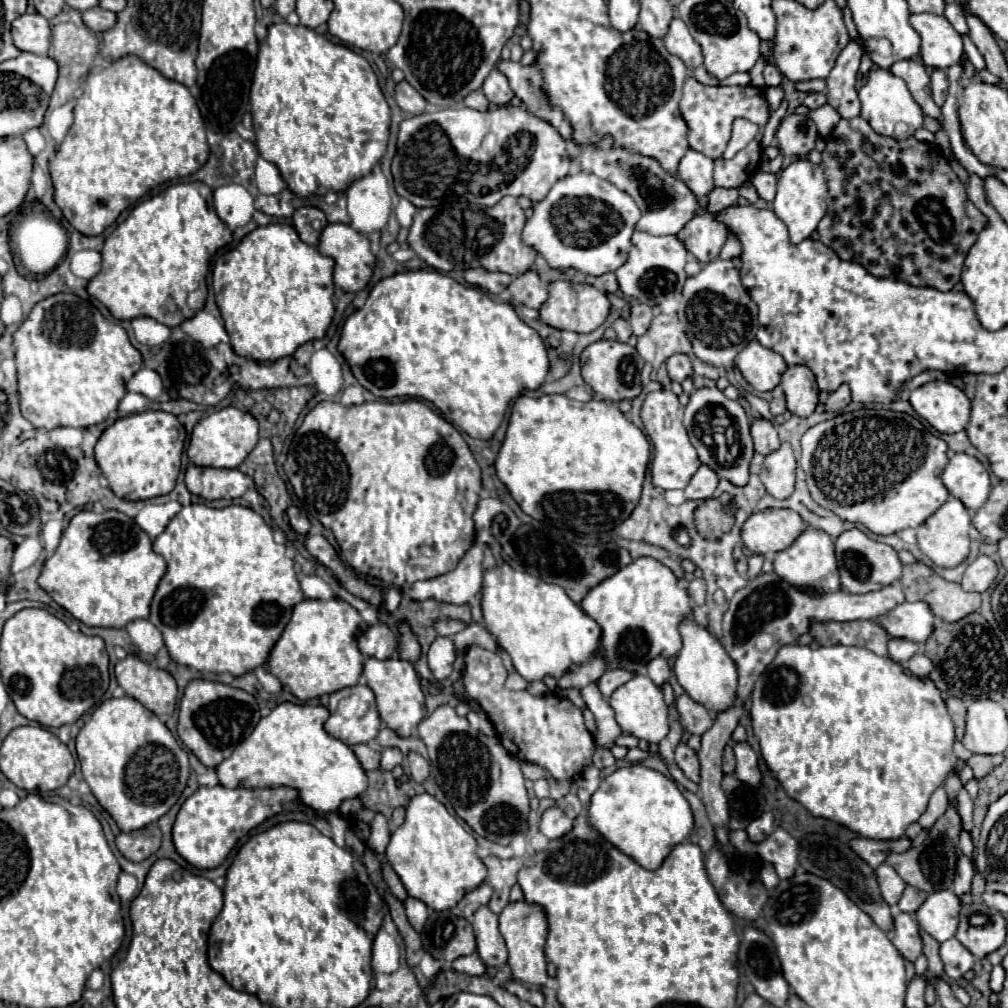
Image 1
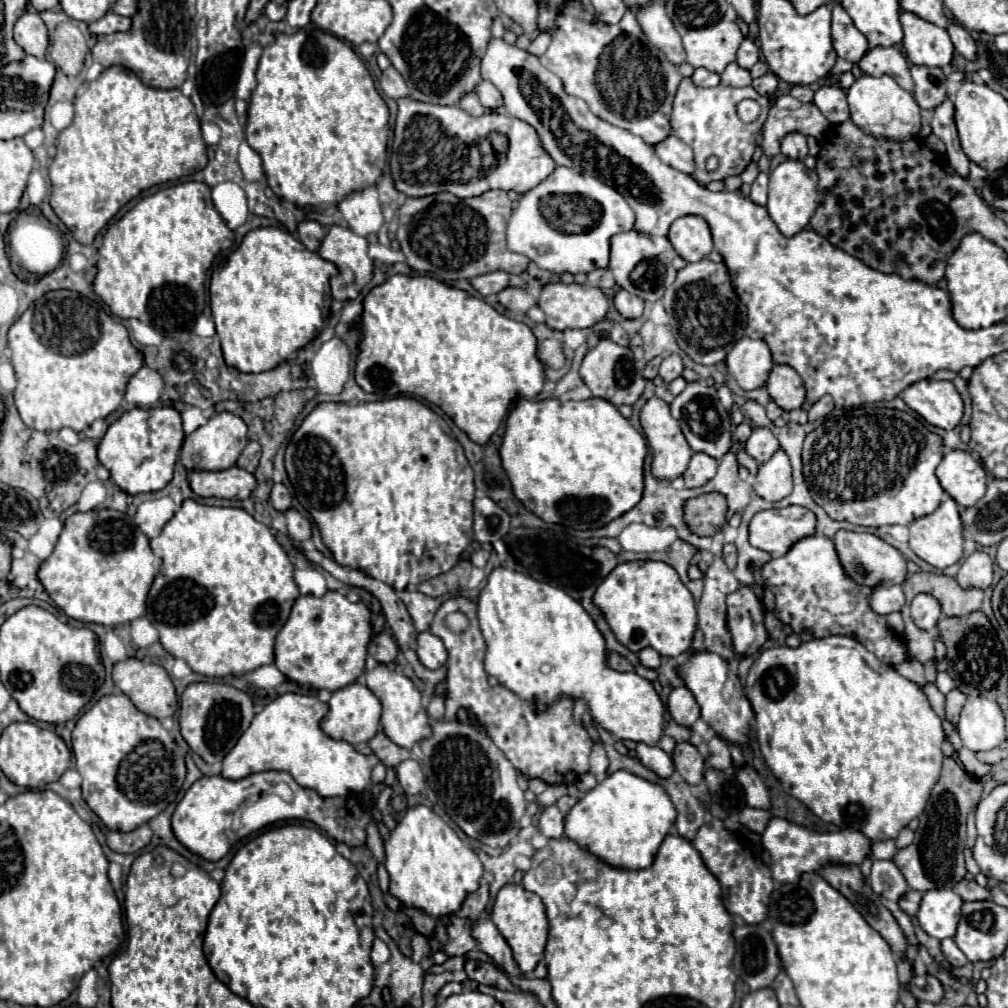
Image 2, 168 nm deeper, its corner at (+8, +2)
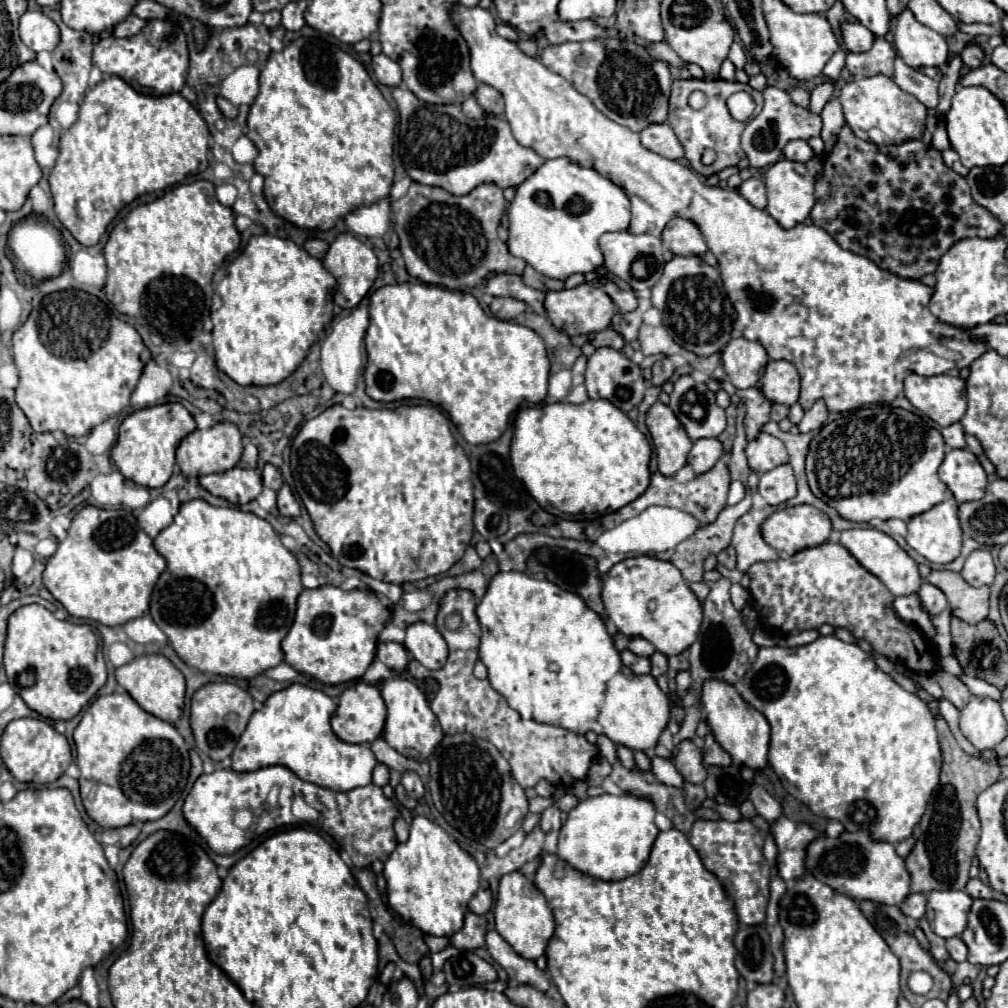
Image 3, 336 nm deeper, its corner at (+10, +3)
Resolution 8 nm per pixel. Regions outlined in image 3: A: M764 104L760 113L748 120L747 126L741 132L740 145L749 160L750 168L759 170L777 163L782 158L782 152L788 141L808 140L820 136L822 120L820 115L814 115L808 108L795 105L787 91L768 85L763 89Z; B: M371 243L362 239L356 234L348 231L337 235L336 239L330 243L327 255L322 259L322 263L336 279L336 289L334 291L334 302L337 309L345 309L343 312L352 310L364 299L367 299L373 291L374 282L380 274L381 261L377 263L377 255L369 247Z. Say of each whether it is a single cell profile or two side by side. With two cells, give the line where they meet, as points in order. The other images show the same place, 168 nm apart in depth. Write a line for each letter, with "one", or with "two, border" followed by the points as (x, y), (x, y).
A: one
B: one

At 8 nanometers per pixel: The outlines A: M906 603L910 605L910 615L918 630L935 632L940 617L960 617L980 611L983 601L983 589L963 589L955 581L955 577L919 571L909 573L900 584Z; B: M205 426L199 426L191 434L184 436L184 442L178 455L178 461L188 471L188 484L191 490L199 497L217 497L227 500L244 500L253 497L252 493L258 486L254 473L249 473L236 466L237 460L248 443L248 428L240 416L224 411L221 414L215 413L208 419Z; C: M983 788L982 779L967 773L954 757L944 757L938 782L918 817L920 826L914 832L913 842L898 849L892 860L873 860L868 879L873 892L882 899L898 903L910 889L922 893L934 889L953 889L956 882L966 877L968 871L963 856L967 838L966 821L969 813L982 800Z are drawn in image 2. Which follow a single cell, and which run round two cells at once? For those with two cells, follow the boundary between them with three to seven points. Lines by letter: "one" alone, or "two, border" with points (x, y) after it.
A: two, border (909, 604), (919, 593), (928, 593), (936, 600), (942, 614)
B: two, border (235, 465), (225, 469), (192, 469), (188, 471)
C: two, border (892, 860), (901, 874), (910, 888)

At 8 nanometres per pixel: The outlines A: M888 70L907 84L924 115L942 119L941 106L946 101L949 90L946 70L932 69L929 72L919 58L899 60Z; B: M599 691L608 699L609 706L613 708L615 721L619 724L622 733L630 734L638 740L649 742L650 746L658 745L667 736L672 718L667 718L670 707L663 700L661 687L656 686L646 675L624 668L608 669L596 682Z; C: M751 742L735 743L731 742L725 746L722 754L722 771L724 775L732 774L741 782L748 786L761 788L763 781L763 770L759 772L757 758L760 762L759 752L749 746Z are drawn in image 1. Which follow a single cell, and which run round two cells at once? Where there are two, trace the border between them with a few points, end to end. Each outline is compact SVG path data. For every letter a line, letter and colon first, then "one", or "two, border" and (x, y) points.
A: two, border (929, 72), (930, 96), (940, 107)
B: two, border (637, 675), (622, 683), (607, 698)
C: two, border (733, 744), (732, 750), (735, 758), (734, 774)

